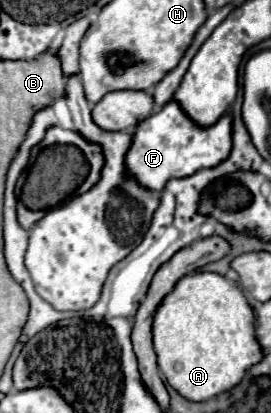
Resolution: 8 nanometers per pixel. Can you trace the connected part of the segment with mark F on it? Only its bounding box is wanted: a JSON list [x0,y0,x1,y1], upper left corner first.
[125,101,231,191]

